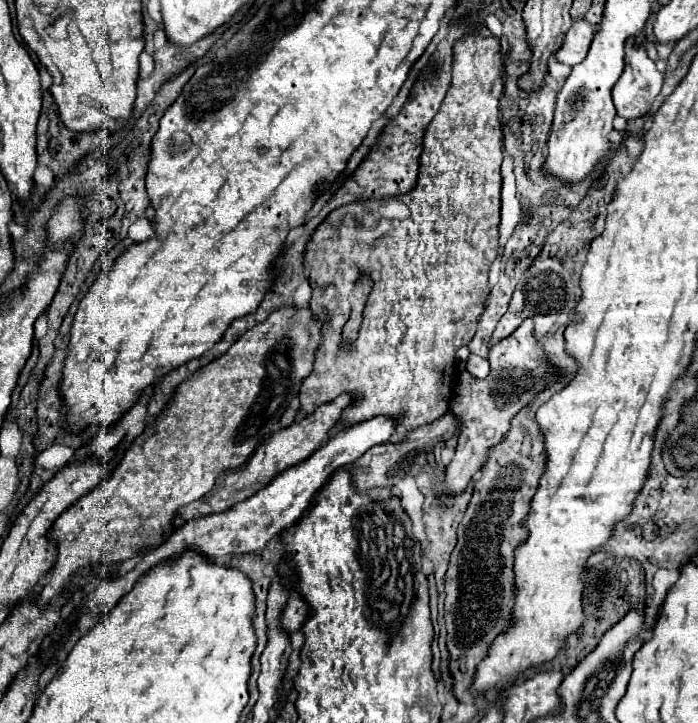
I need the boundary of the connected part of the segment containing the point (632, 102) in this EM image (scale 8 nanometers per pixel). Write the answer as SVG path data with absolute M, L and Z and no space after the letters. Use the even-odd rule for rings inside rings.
M629 47L625 57L625 71L613 87L613 103L617 115L623 119L643 117L653 99L659 95L663 75L647 57L645 47Z

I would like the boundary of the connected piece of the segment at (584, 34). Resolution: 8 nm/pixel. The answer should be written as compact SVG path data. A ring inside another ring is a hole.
M573 19L569 31L565 33L561 49L557 49L555 53L557 61L571 67L577 65L579 61L585 59L591 41L593 41L593 25L589 25L589 21L585 19Z

